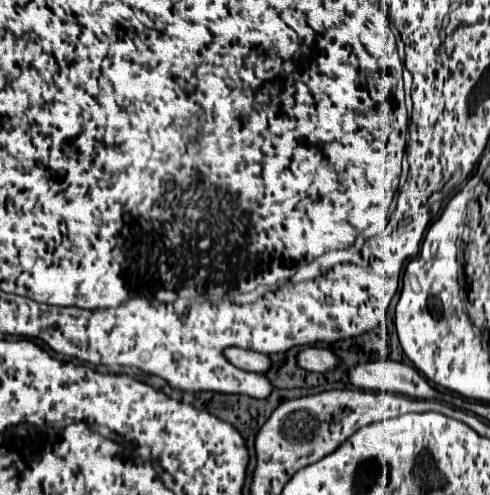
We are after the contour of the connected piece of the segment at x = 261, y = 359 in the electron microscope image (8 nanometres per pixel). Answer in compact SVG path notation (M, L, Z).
M230 346L230 348L224 350L224 356L226 356L226 360L230 364L234 364L236 368L246 370L246 372L260 372L260 374L264 374L270 368L268 356L260 354L260 352L254 352L254 350L244 350L244 348Z

